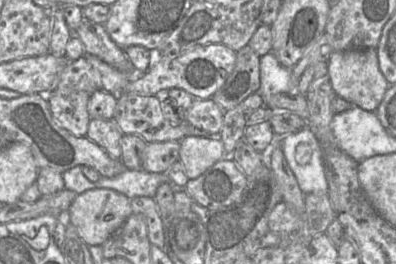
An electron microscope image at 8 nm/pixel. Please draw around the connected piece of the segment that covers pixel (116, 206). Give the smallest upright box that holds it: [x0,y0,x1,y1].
[67,189,132,246]

